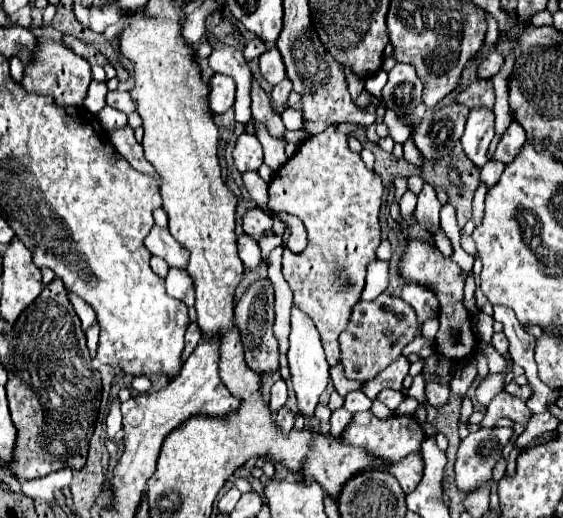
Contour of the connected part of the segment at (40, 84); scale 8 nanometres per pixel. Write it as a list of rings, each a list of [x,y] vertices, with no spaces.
[[[40,36],[40,42],[44,42],[44,46],[40,46],[40,58],[26,68],[26,74],[22,80],[24,90],[40,96],[50,96],[58,106],[70,106],[70,104],[82,106],[92,80],[90,64],[84,58],[76,56],[72,50],[66,50],[64,46],[60,46],[58,42],[52,42],[44,36]]]

